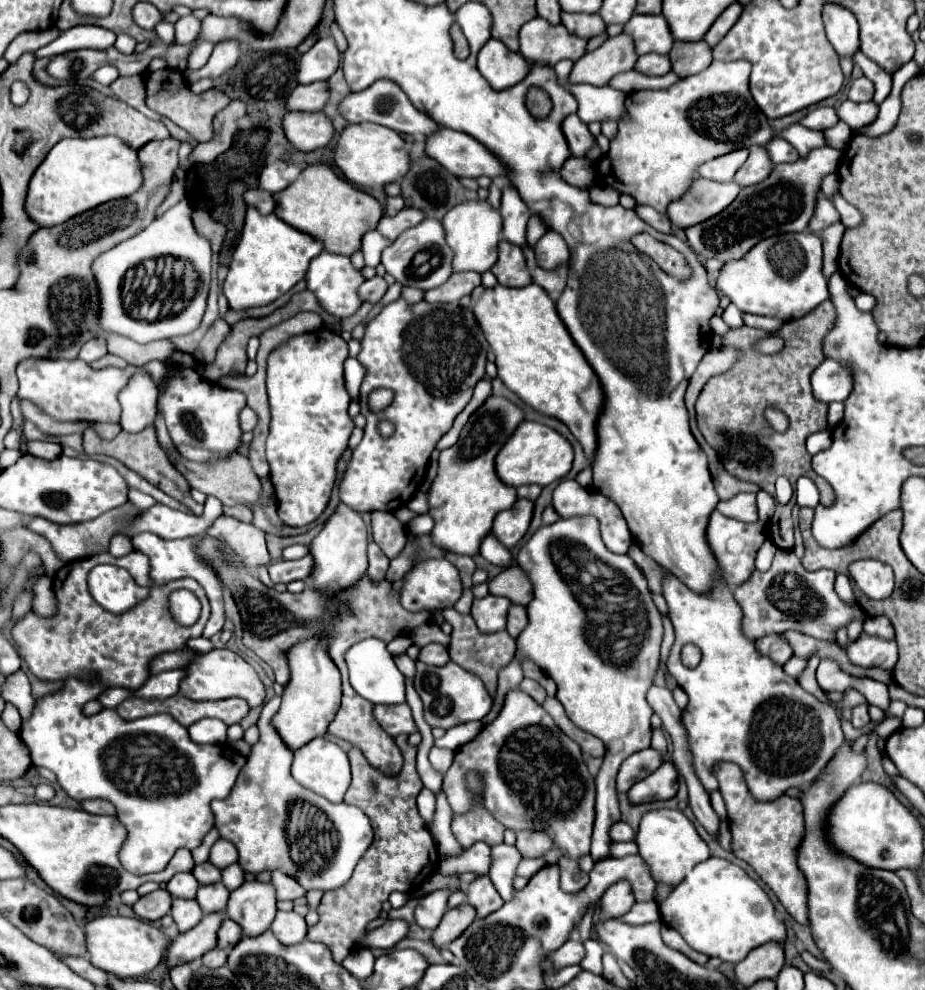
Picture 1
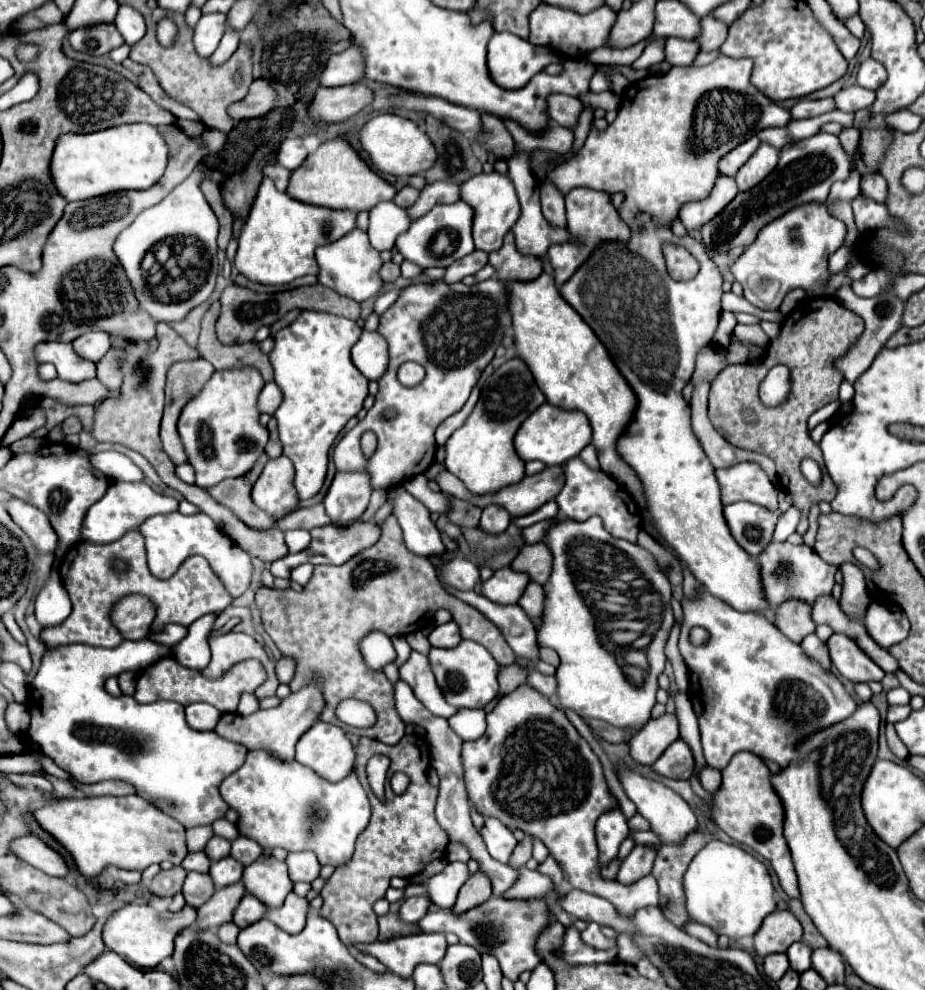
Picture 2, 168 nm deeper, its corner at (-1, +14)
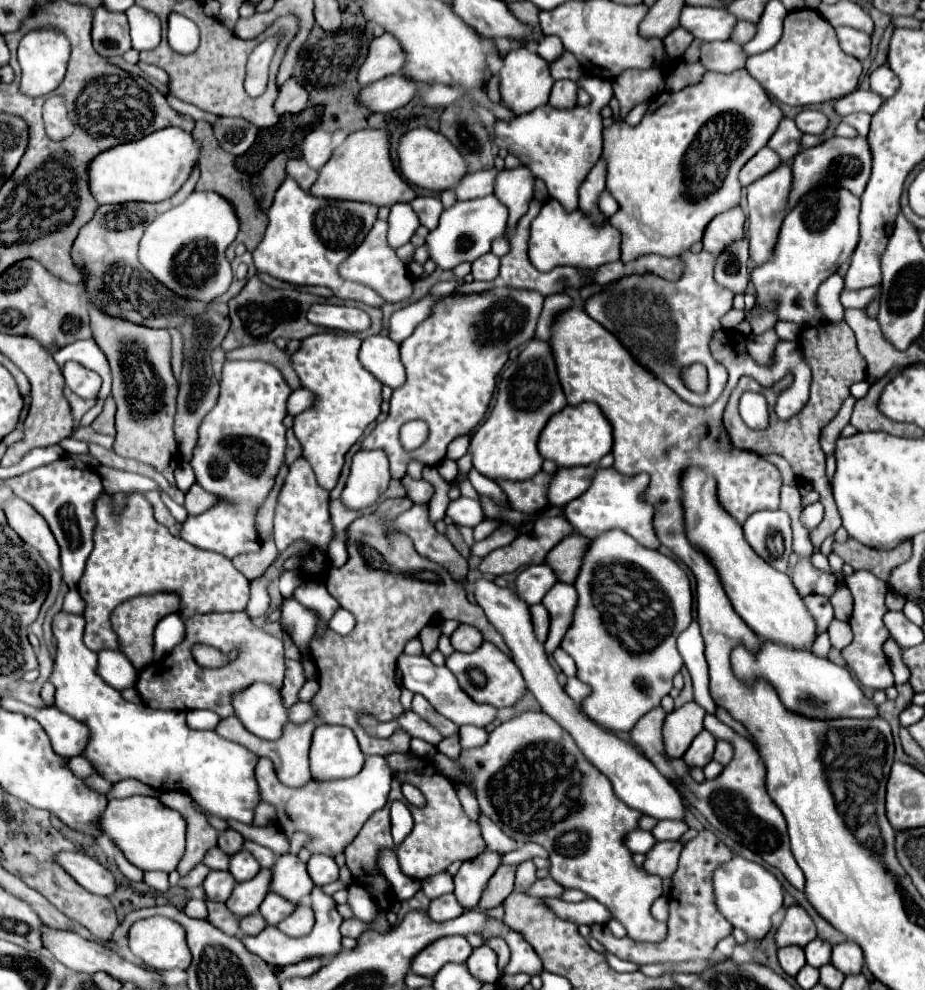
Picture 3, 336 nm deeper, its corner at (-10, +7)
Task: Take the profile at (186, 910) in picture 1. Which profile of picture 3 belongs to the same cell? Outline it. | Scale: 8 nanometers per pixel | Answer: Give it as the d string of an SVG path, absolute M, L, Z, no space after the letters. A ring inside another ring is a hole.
M210 871L202 883L202 889L204 889L206 901L224 903L234 889L234 877L228 871Z

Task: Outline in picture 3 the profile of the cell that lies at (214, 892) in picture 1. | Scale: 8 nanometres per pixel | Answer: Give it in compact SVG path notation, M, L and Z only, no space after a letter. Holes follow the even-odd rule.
M242 849L234 857L230 857L230 869L228 871L236 879L236 883L240 883L240 881L252 879L260 871L260 865L258 865L258 861L248 851Z

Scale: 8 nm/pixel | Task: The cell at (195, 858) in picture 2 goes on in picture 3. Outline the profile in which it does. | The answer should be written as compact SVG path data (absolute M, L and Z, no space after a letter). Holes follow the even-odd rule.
M212 847L202 859L202 863L212 871L226 871L228 869L228 861L230 861L230 857L226 853L222 853L218 847Z

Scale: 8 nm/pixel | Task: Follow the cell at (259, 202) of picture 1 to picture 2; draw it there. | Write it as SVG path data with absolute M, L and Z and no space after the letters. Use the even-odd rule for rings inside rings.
M269 164L269 166L265 166L263 172L265 172L265 176L269 176L269 178L275 182L275 186L279 186L279 190L285 190L285 188L287 188L291 170L287 170L287 168L281 166L281 164Z

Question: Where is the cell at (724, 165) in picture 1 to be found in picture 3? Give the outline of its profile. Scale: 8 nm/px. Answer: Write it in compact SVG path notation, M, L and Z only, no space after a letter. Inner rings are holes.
M764 147L760 149L740 171L740 185L746 187L752 181L764 177L766 173L770 173L772 169L776 169L776 165L780 165L780 157L776 157L776 153L772 153L772 149Z

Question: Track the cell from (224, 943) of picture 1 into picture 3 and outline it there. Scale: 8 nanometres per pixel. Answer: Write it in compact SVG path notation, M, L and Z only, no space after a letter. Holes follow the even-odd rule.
M270 891L260 905L260 915L264 917L264 921L268 925L278 925L284 917L288 917L294 911L294 907L296 907L294 903L286 901L284 897Z

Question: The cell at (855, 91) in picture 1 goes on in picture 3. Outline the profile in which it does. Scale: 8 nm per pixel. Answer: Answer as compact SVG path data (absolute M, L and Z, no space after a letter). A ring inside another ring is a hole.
M882 65L878 67L872 75L870 75L870 89L874 93L878 93L882 99L888 99L892 97L900 87L900 81L898 77L894 75L894 71L888 67L888 65Z

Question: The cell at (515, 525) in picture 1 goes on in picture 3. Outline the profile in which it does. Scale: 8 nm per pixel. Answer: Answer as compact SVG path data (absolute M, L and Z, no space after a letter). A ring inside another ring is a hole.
M594 465L558 469L548 485L548 505L564 507L572 499L580 497L588 489L592 475L594 475Z

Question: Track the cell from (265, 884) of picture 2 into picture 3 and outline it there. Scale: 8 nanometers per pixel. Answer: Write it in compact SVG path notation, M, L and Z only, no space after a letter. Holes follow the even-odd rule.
M280 855L276 865L272 867L270 891L280 893L280 897L300 903L308 899L314 883L306 871L306 865L296 855Z

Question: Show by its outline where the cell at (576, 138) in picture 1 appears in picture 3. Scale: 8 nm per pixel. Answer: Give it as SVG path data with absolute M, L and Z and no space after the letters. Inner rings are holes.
M568 79L556 81L548 103L556 109L570 109L570 107L576 107L576 95L578 95L578 83Z

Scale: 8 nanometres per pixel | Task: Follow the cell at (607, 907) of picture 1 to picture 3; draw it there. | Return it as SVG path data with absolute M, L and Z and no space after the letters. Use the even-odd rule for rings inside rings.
M662 841L662 843L656 843L646 853L646 861L644 861L642 869L648 875L658 875L662 879L672 877L672 873L676 871L676 865L678 865L680 849L682 849L682 843L678 843L678 841Z

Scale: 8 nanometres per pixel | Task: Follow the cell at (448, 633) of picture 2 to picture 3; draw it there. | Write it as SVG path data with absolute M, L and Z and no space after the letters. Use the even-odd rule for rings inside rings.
M460 625L460 627L452 633L450 641L452 641L452 647L454 647L456 651L472 653L472 651L476 651L476 649L482 645L484 639L482 639L482 635L476 631L476 627L472 627L472 625Z

